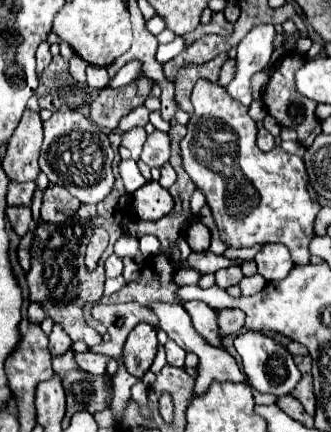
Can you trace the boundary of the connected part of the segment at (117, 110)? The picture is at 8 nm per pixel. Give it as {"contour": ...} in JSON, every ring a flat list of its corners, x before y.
{"contour":[[138,78,136,82,120,88,104,88,96,100,90,104,90,118,104,128,116,130,122,116,130,110,144,104,146,96,150,94,150,86,154,82,150,78]]}

